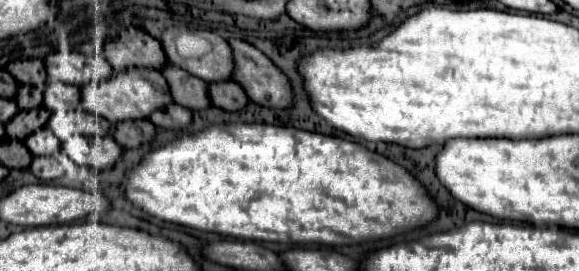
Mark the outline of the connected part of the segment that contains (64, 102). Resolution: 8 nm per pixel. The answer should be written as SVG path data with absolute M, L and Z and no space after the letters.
M49 82L45 90L45 108L49 112L57 110L79 110L81 108L81 92L77 86L67 86L61 82Z

